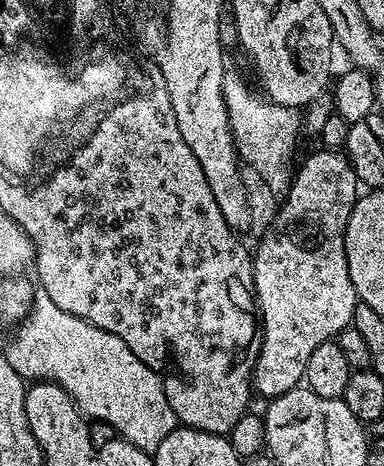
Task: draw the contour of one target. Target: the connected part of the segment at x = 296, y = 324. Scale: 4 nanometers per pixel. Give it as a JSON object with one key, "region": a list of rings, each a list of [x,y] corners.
{"region":[[[318,148],[318,153],[313,153],[305,162],[296,166],[293,174],[293,186],[289,188],[289,196],[280,202],[281,210],[277,213],[277,218],[273,221],[273,229],[277,233],[269,233],[257,245],[257,253],[252,254],[253,259],[253,296],[257,302],[257,312],[259,314],[259,324],[261,326],[261,350],[257,356],[257,362],[253,368],[252,388],[264,399],[272,399],[283,395],[284,392],[291,391],[293,388],[302,384],[307,359],[319,347],[319,343],[327,343],[338,337],[344,329],[350,328],[355,315],[355,307],[358,305],[357,292],[351,283],[351,275],[347,271],[347,253],[345,251],[345,228],[347,219],[353,210],[353,204],[357,202],[359,196],[359,182],[353,165],[344,152],[335,149]]]}

